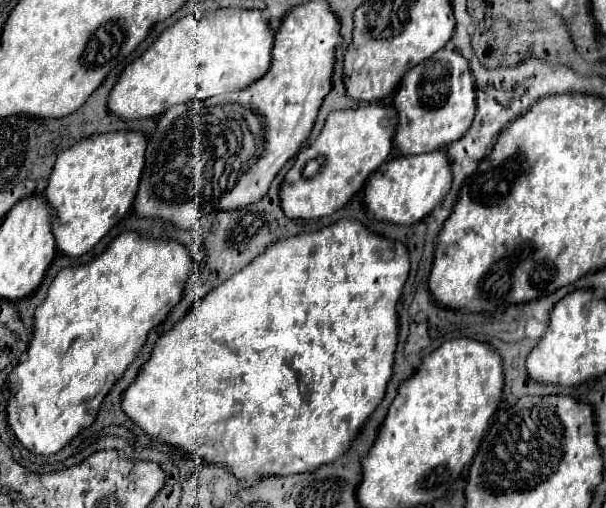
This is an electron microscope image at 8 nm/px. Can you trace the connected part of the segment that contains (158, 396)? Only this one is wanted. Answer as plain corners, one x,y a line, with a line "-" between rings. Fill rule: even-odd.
343,218
317,232
277,240
259,256
259,260
253,260
253,264
245,266
241,272
237,272
227,282
211,290
203,300
199,300
199,304
191,308
191,312
181,322
177,322
173,330
169,330
157,340
149,362
141,368
135,384
131,384
123,394
121,408
149,436
185,448
197,460
223,464
243,482
261,480
265,476
313,472
319,466
335,462
341,454
349,450
361,426
367,422
377,404
383,400
385,386
393,374
393,362
399,338
397,302
403,284
407,280
407,274
409,274
407,248
401,242
393,242
389,238
371,232
365,224
353,218

